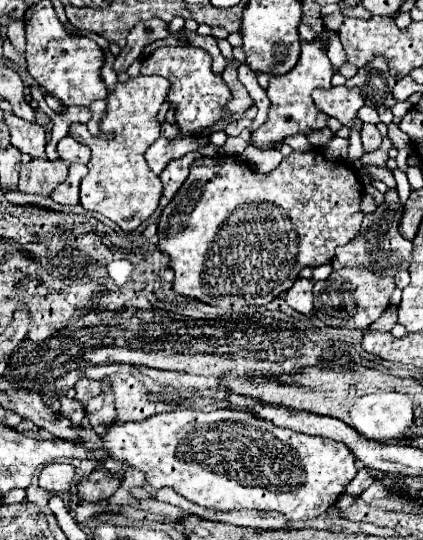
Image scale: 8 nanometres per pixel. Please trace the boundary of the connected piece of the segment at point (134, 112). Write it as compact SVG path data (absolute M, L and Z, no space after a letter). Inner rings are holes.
M136 76L128 78L126 82L116 82L114 90L106 98L108 108L100 122L102 132L110 132L110 138L94 138L86 124L80 122L70 126L70 134L92 150L92 158L88 162L90 172L80 182L80 204L86 210L104 214L124 232L132 232L146 218L150 218L162 196L162 182L150 170L150 166L146 166L144 152L160 138L160 124L156 114L160 112L166 92L168 80L160 76Z

